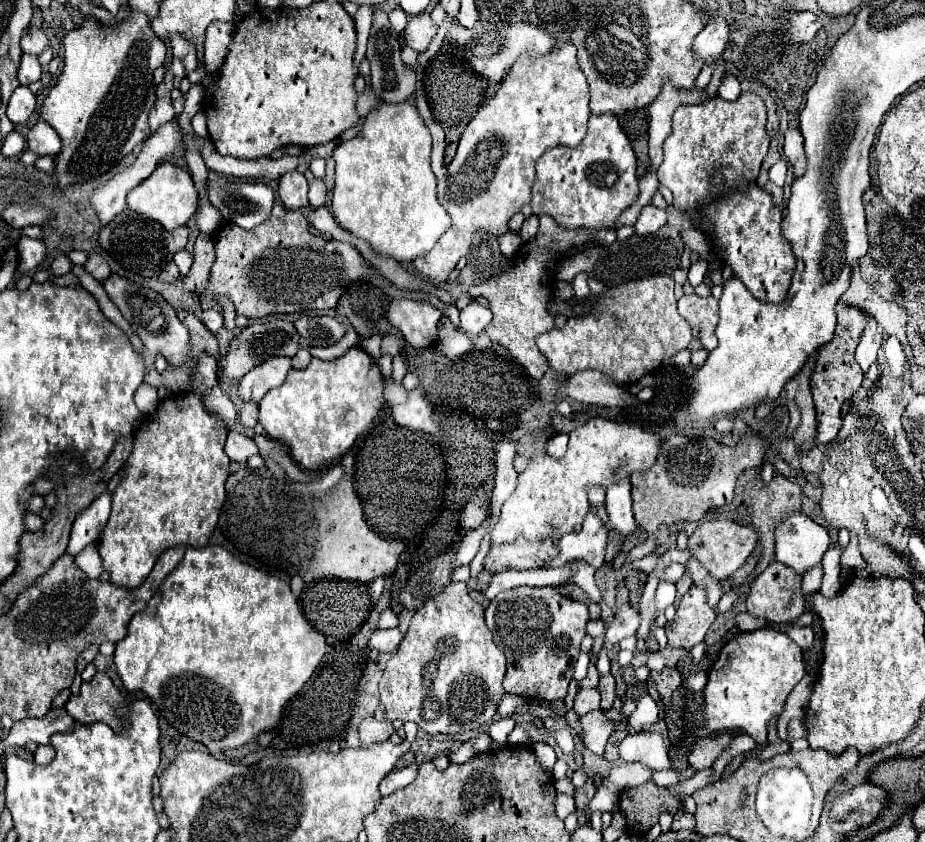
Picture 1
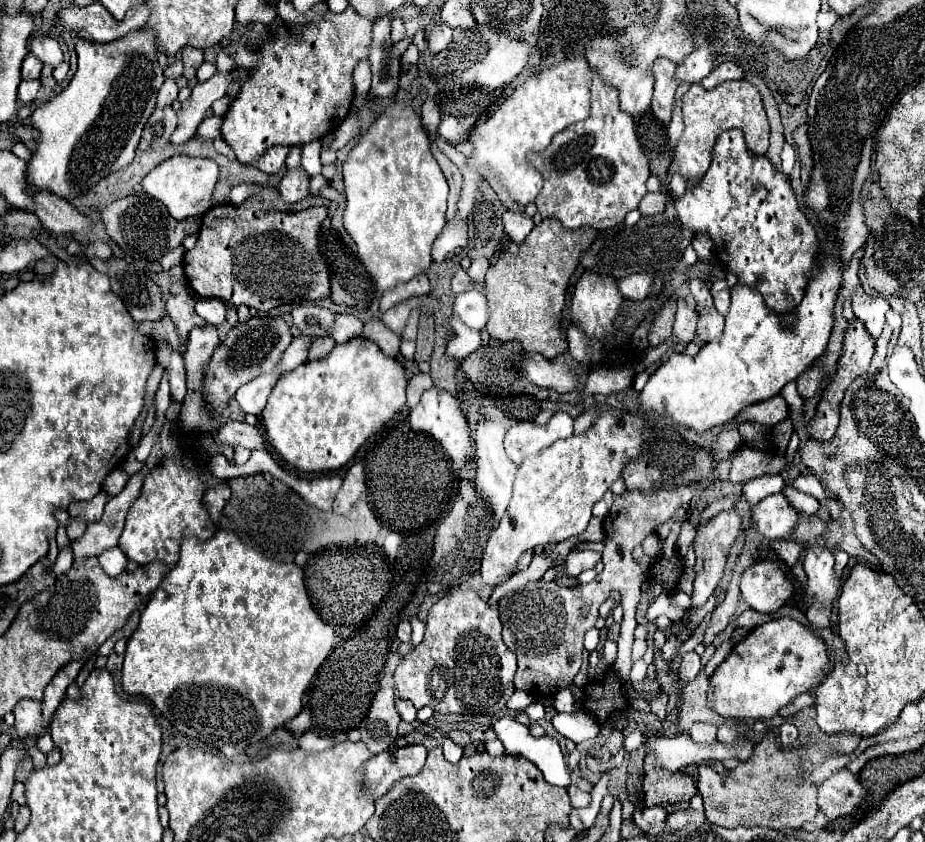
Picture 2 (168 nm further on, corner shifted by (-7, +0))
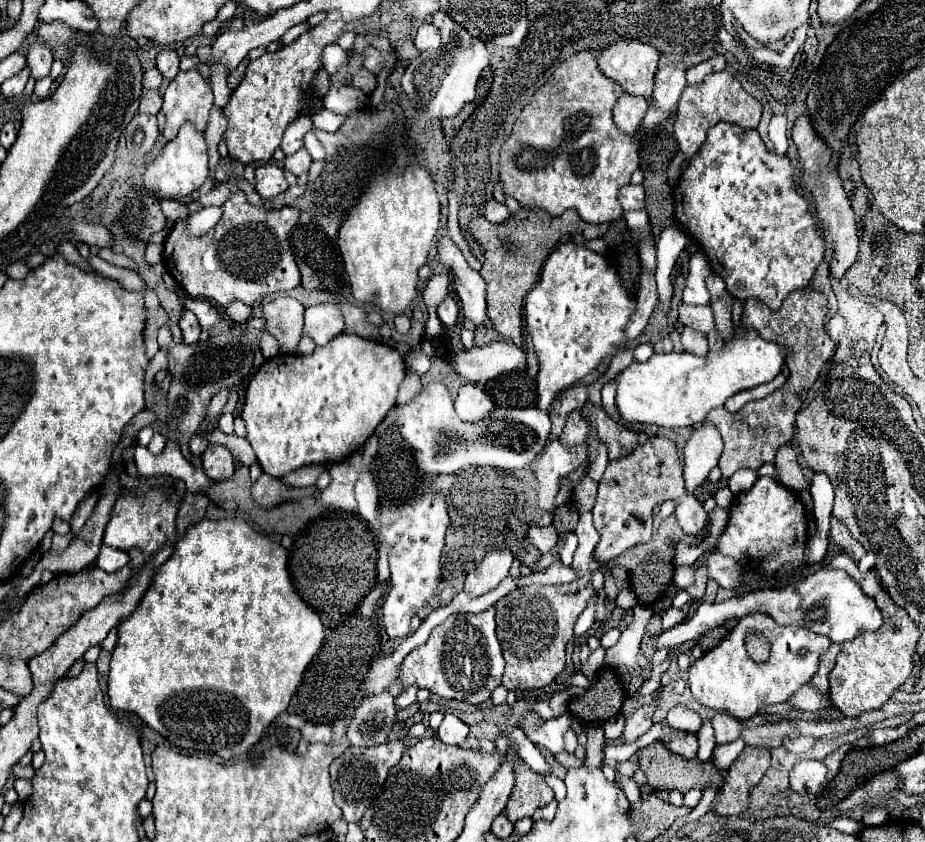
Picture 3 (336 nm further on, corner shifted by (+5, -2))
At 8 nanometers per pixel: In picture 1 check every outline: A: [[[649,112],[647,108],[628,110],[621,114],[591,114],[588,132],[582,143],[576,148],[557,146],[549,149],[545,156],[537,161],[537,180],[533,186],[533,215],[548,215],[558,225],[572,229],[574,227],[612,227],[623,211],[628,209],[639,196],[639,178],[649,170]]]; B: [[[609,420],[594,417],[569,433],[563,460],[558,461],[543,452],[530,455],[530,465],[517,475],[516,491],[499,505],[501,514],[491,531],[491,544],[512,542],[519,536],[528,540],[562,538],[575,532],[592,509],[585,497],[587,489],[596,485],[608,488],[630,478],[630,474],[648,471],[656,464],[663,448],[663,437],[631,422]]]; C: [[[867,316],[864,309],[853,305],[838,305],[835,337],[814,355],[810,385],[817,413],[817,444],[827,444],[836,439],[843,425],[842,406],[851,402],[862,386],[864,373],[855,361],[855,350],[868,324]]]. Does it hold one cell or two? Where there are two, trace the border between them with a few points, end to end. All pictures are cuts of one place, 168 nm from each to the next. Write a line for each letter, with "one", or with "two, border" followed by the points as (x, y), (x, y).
A: two, border (616, 115), (616, 120), (621, 130), (630, 141), (636, 158), (636, 173), (639, 177)
B: one
C: one

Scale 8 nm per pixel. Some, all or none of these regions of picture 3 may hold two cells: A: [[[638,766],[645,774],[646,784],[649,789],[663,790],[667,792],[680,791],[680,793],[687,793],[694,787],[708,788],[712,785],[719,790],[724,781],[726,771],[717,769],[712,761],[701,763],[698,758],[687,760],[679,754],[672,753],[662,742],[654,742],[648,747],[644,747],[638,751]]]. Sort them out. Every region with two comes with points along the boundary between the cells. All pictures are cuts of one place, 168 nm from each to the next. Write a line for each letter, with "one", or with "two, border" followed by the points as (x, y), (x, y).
A: one

